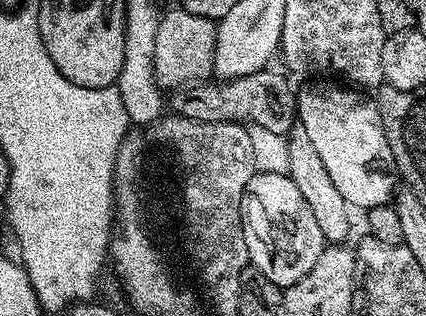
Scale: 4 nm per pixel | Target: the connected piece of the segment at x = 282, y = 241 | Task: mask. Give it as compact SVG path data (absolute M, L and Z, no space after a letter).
M255 171L242 195L242 229L250 264L283 290L300 282L328 247L312 209L304 202L304 194L296 190L296 182L284 173Z

